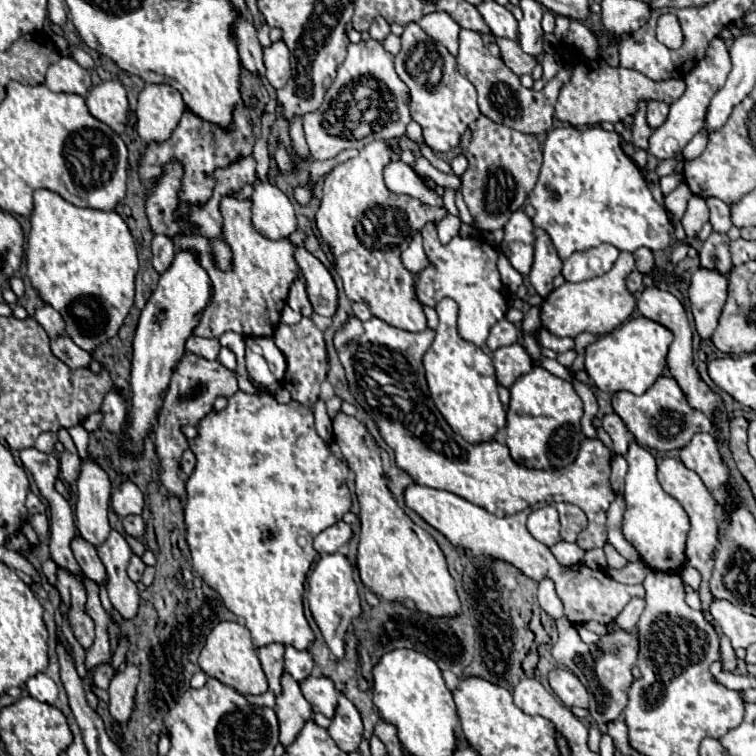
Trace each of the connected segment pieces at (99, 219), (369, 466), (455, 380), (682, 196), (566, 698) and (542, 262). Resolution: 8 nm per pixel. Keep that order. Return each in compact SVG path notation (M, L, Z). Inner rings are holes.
M48 189L34 193L30 221L28 279L40 299L62 315L66 335L80 349L94 355L100 345L118 335L134 305L136 243L118 213L76 207Z
M338 413L334 417L334 443L340 447L344 459L348 461L350 469L356 473L356 495L360 503L360 512L358 514L361 531L358 545L358 573L362 583L372 589L376 595L382 595L388 601L414 601L420 611L430 613L432 617L442 617L442 615L458 615L460 611L460 601L454 589L454 579L448 573L446 559L434 537L418 527L394 501L390 489L386 487L386 475L380 459L380 447L376 445L374 437L350 415Z
M442 299L436 305L440 325L432 347L424 355L426 381L430 397L454 433L468 443L482 443L494 439L498 429L506 425L506 411L498 399L498 381L494 375L492 357L474 343L464 341L456 333L458 305L452 299Z
M680 183L668 197L664 197L666 209L674 215L674 219L682 219L690 197L692 197L692 191L690 191L690 187L686 183Z
M552 669L548 675L550 687L562 699L566 707L582 707L588 709L588 691L586 687L574 677L574 673L566 669Z
M536 229L534 233L536 233L536 243L534 243L534 265L530 271L530 283L534 285L540 297L546 297L554 289L552 279L560 275L562 261L554 253L554 247L550 245L546 233L542 233L542 229Z

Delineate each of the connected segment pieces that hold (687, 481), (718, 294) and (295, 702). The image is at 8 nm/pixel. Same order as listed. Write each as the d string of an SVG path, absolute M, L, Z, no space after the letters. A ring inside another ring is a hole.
M664 457L660 461L658 481L666 493L670 493L674 499L678 499L678 503L684 507L684 511L690 517L690 533L688 533L688 541L686 541L686 563L696 567L702 573L700 597L702 597L702 605L704 605L704 615L708 621L712 621L712 617L710 617L710 613L706 613L706 609L708 609L710 601L714 599L710 589L708 589L708 579L710 579L710 571L712 571L712 555L714 555L716 545L718 545L718 523L720 521L718 521L716 499L706 489L702 479L694 471L690 471L686 465L682 465L682 461L676 457Z
M698 267L690 277L690 303L696 319L696 329L702 339L708 339L718 323L718 315L726 301L728 279L716 269Z
M282 675L282 695L276 697L278 723L280 723L280 743L284 747L292 745L306 721L312 717L310 703L302 697L300 685L288 675Z

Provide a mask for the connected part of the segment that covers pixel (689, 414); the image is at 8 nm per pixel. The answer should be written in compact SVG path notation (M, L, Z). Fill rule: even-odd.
M658 377L656 383L644 395L634 395L630 391L618 391L616 395L612 395L612 407L614 407L614 413L626 423L634 439L644 447L656 449L658 453L680 449L692 439L692 435L714 429L706 415L690 409L682 389L672 377Z

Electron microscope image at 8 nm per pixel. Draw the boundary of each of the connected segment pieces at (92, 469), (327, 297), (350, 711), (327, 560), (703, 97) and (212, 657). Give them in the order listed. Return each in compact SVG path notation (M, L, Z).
M94 461L82 463L80 477L76 481L76 527L78 535L94 547L100 547L110 535L108 503L108 475Z
M296 247L294 257L302 275L306 277L306 291L314 313L332 317L338 309L338 289L330 271L304 247Z
M338 695L338 709L332 719L332 725L328 727L330 737L344 753L358 751L360 739L362 739L362 719L354 703L346 695Z
M332 553L332 555L322 555L310 575L308 581L308 605L312 611L312 617L316 619L318 629L322 631L326 645L334 653L336 659L344 657L344 635L352 619L360 615L360 597L356 583L352 579L352 567L348 559L342 553Z
M716 37L716 39L710 41L708 51L706 51L706 57L702 61L698 61L696 67L684 77L686 91L684 91L684 95L678 101L674 101L670 105L670 113L668 113L666 123L652 131L652 137L650 137L650 143L648 143L648 151L654 157L658 157L658 159L676 157L684 149L684 145L702 129L702 121L704 121L704 115L706 115L706 107L708 107L712 95L718 89L722 89L728 73L730 73L728 49L726 49L724 41L720 37Z
M230 621L218 623L210 631L210 637L206 639L206 645L200 653L198 663L208 677L218 679L220 683L232 687L234 691L238 691L242 695L262 695L268 691L266 675L262 673L258 653L250 639L250 631L240 623L230 623Z

